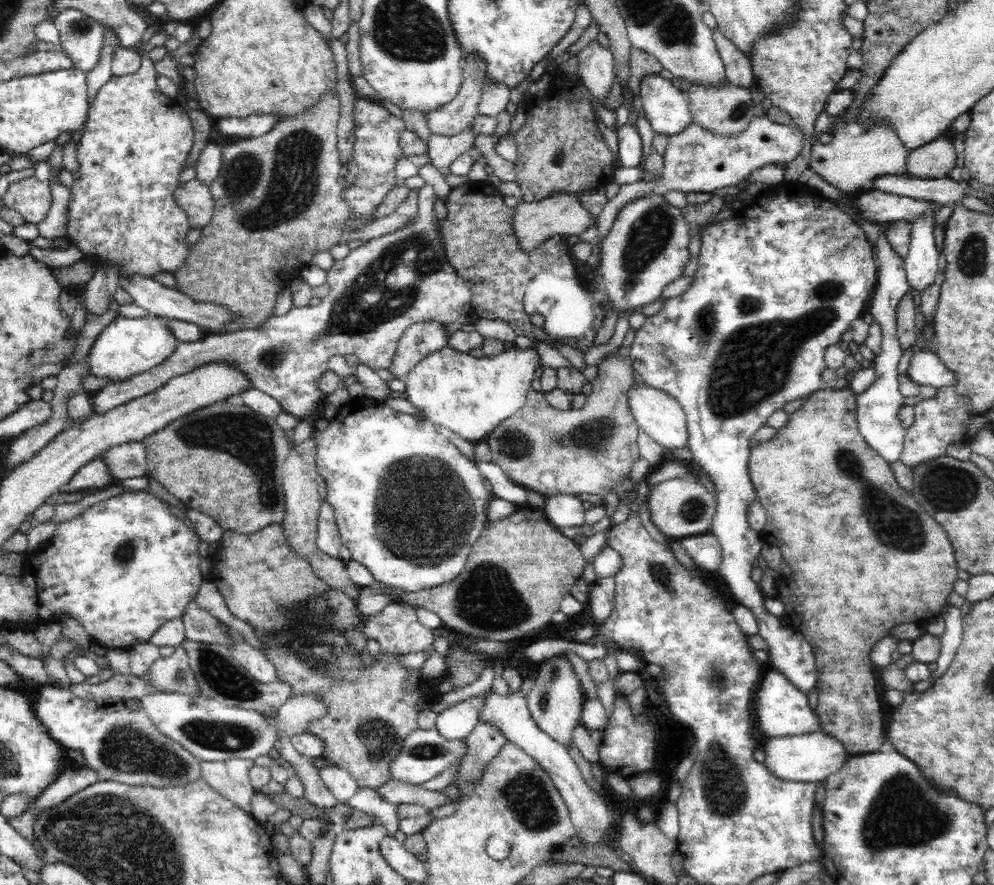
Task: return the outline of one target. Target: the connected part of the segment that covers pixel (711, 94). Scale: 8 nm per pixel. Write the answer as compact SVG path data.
M728 83L722 87L710 87L706 85L693 86L686 92L689 110L695 124L714 135L732 137L738 132L745 131L748 124L755 118L754 102L752 95L746 88Z

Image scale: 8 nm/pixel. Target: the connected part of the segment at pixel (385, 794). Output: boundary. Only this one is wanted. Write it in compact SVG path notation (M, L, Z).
M391 778L381 787L372 788L382 800L393 804L419 804L428 810L436 810L438 806L452 803L452 797L440 791L428 790L422 785L411 785Z

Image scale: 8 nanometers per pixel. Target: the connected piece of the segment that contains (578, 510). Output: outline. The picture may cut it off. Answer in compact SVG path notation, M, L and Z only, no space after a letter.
M557 494L545 498L545 513L553 524L562 528L580 527L585 522L582 500L578 495Z

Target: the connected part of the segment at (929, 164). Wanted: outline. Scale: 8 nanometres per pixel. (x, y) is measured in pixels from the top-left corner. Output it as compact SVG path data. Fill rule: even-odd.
M938 138L908 152L906 174L919 179L946 177L946 172L956 165L956 159L952 140Z

